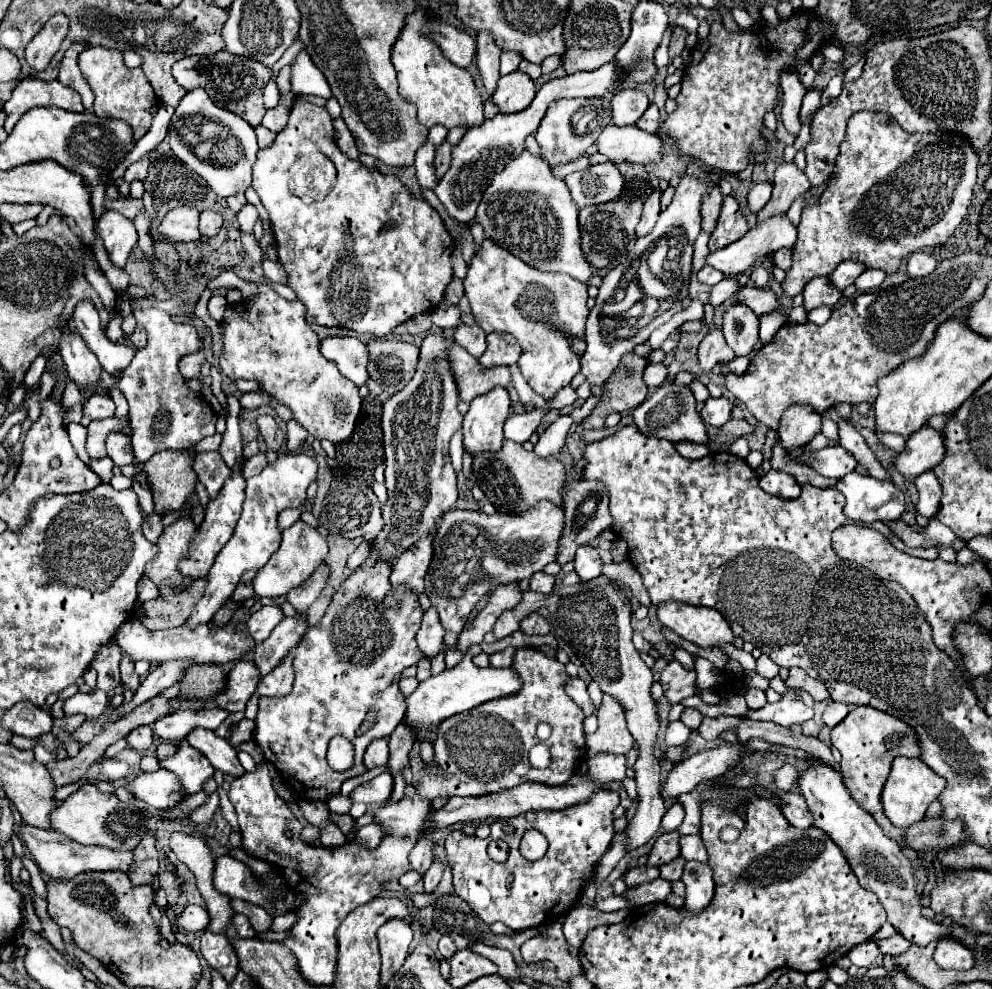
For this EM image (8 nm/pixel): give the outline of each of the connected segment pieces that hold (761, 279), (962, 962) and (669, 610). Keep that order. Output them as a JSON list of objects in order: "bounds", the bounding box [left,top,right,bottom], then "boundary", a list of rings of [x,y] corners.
[{"bounds":[750,267,770,288],"boundary":[[[758,267],[753,270],[750,278],[753,280],[756,287],[764,288],[769,281],[770,272],[763,267]]]},{"bounds":[935,937,973,971],"boundary":[[[943,937],[935,949],[935,961],[941,969],[967,971],[973,967],[973,951],[953,937]]]},{"bounds":[657,601,733,647],"boundary":[[[667,601],[657,605],[657,617],[665,627],[699,647],[717,647],[725,641],[733,643],[729,623],[715,609]]]}]

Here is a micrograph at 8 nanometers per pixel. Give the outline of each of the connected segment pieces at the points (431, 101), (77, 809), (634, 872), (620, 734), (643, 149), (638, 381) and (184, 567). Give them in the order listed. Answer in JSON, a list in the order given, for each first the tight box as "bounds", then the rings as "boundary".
[{"bounds":[393,9,485,129],"boundary":[[[417,9],[407,19],[407,27],[401,31],[401,37],[393,45],[393,67],[397,71],[399,93],[417,105],[419,121],[425,127],[445,125],[447,129],[453,127],[477,127],[485,121],[483,117],[483,99],[479,89],[473,83],[473,77],[467,69],[453,65],[439,49],[439,45],[431,37],[421,35],[421,25],[427,21],[427,13]]]},{"bounds":[51,783,147,851],"boundary":[[[85,783],[77,793],[55,807],[51,813],[51,823],[59,833],[81,845],[99,845],[113,851],[133,851],[147,833],[145,815],[135,803],[123,803],[113,793],[99,791],[89,783]]]},{"bounds":[625,865,659,887],"boundary":[[[643,865],[643,867],[635,867],[635,869],[629,869],[625,875],[625,883],[627,887],[637,887],[645,881],[653,881],[659,877],[659,867],[649,867],[649,865]]]},{"bounds":[585,695,635,757],"boundary":[[[603,695],[603,703],[597,709],[599,729],[593,735],[585,737],[585,757],[595,757],[599,753],[625,755],[633,749],[635,739],[631,737],[625,721],[625,713],[617,699]]]},{"bounds":[597,125,661,163],"boundary":[[[607,125],[599,135],[597,151],[605,155],[611,163],[657,163],[661,161],[661,139],[653,133],[645,133],[631,127],[615,127]]]},{"bounds":[581,353,649,429],"boundary":[[[627,353],[625,359],[621,359],[621,367],[629,367],[633,373],[631,377],[619,377],[619,369],[613,371],[613,377],[603,385],[603,395],[599,405],[581,421],[585,429],[601,429],[605,423],[605,417],[611,411],[625,411],[635,409],[645,401],[649,389],[643,381],[643,371],[647,367],[647,359],[639,357],[635,353]]]},{"bounds":[179,455,245,579],"boundary":[[[245,455],[235,463],[235,467],[231,469],[231,475],[229,479],[225,481],[221,493],[209,501],[207,509],[205,509],[205,519],[201,523],[201,527],[197,529],[193,541],[191,541],[191,547],[189,547],[189,555],[183,557],[179,561],[179,571],[183,577],[191,577],[191,579],[199,579],[199,577],[207,577],[217,553],[223,549],[223,545],[229,541],[229,537],[233,535],[235,531],[235,525],[241,517],[241,505],[245,501],[245,477],[241,473],[241,467],[245,463]]]}]

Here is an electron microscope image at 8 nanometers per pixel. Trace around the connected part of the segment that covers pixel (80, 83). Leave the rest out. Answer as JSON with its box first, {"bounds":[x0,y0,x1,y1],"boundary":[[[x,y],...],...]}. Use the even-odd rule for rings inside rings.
{"bounds":[59,43,93,111],"boundary":[[[77,43],[77,45],[71,45],[67,51],[65,51],[65,57],[61,61],[61,69],[59,69],[59,81],[71,89],[75,89],[81,97],[83,97],[83,105],[87,111],[91,111],[93,107],[93,91],[89,89],[89,83],[85,81],[85,77],[81,75],[79,71],[79,65],[77,65],[77,57],[79,53],[85,49],[85,45]]]}

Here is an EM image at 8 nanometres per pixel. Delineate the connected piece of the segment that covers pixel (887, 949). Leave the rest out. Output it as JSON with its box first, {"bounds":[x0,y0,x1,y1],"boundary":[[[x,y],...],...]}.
{"bounds":[877,933,911,955],"boundary":[[[895,933],[893,937],[877,941],[877,947],[879,947],[879,951],[883,955],[901,955],[901,953],[905,953],[909,949],[909,945],[911,943],[903,935],[899,935],[899,933]]]}

